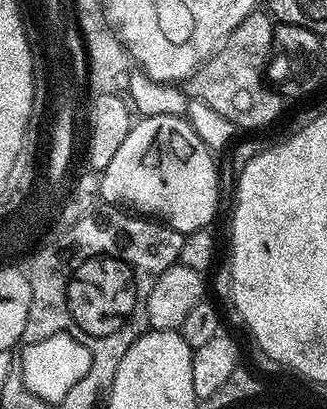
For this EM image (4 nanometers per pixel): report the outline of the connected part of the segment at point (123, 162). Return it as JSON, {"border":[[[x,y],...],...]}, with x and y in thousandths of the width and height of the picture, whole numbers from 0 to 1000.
{"border":[[[437,284],[401,303],[391,340],[367,350],[330,408],[309,416],[309,489],[480,535],[563,575],[596,570],[645,548],[639,540],[667,511],[667,413],[654,384],[566,284]]]}

